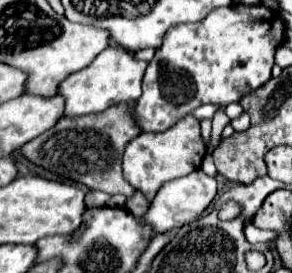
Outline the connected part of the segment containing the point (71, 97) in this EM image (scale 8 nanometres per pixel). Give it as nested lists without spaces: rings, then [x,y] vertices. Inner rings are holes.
[[[121,46],[105,48],[87,68],[71,74],[61,86],[59,94],[65,96],[65,116],[83,116],[103,112],[121,102],[135,102],[141,96],[141,80],[147,62],[137,60],[131,52]]]

